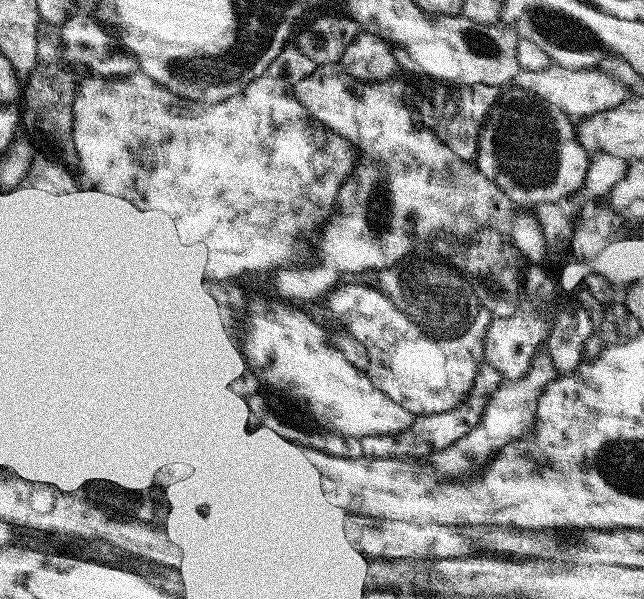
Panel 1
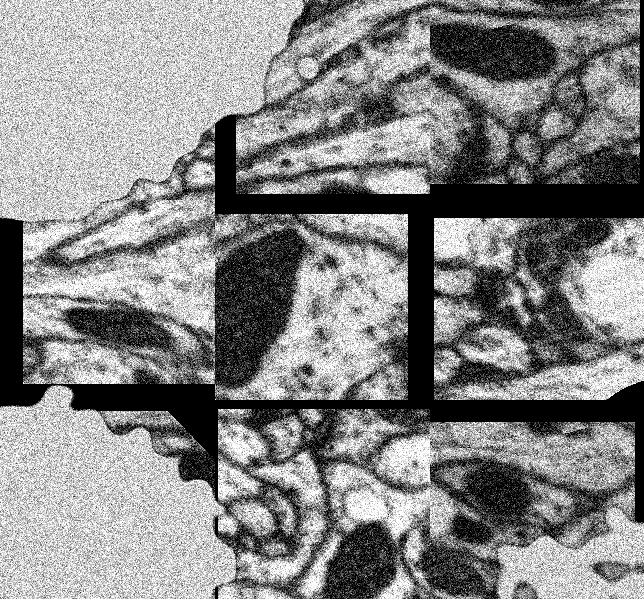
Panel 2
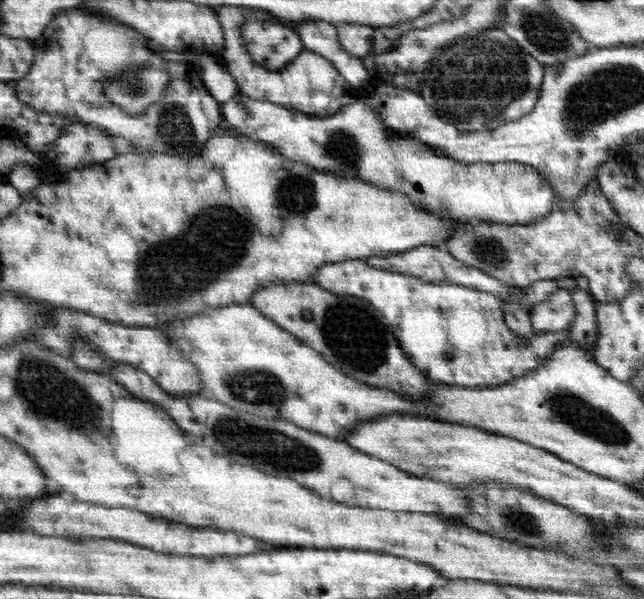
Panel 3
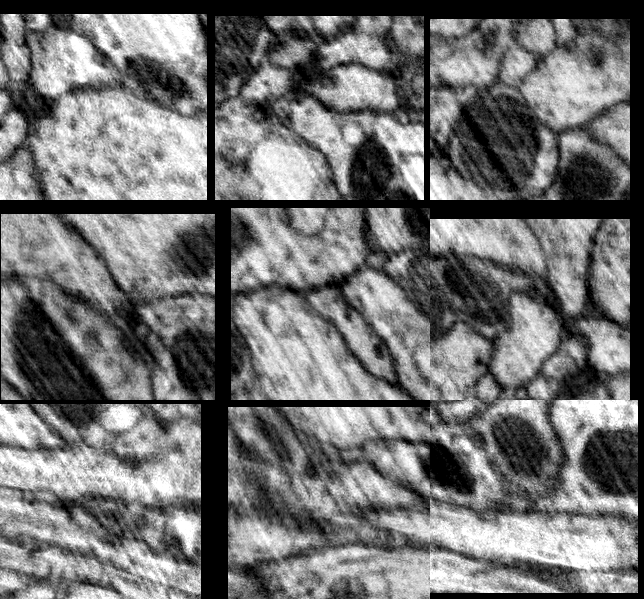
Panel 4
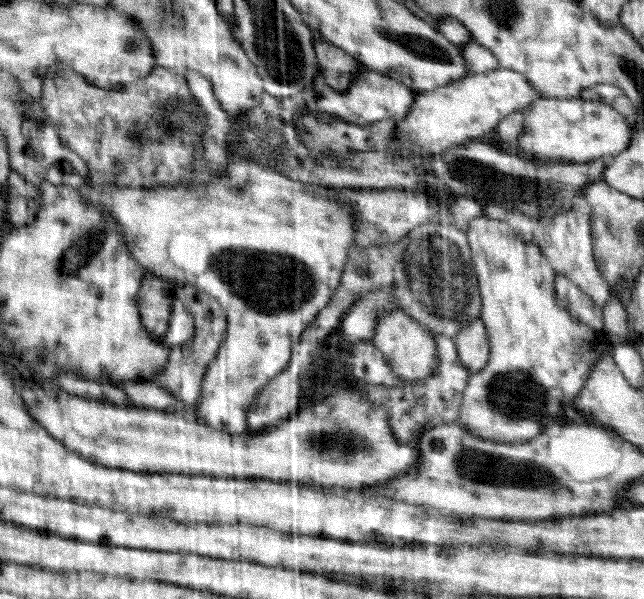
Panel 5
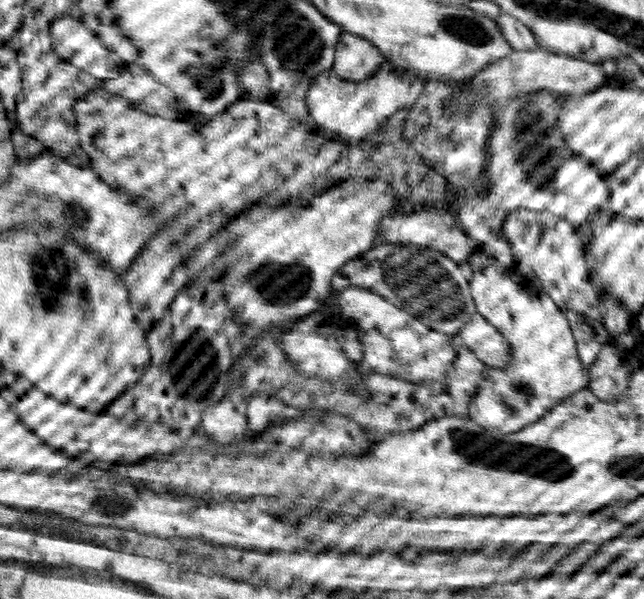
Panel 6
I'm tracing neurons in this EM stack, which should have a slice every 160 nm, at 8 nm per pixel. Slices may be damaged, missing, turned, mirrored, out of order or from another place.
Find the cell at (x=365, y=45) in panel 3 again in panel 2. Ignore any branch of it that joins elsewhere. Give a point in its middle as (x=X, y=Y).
(x=202, y=174)

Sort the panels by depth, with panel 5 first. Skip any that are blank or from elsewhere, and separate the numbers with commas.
5, 6, 1, 4, 2, 3

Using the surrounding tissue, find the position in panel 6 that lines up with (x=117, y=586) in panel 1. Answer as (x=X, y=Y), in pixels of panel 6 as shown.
(x=109, y=588)

